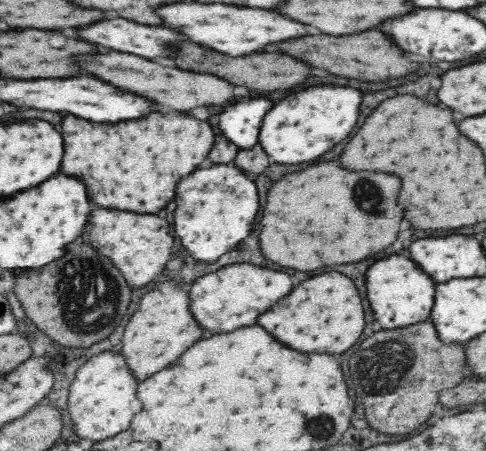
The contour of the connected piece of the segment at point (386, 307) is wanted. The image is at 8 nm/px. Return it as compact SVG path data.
M396 255L376 261L366 271L366 289L374 319L380 323L382 329L396 329L424 321L434 301L434 283L428 279L428 275L422 269L416 269L410 259L402 259Z

